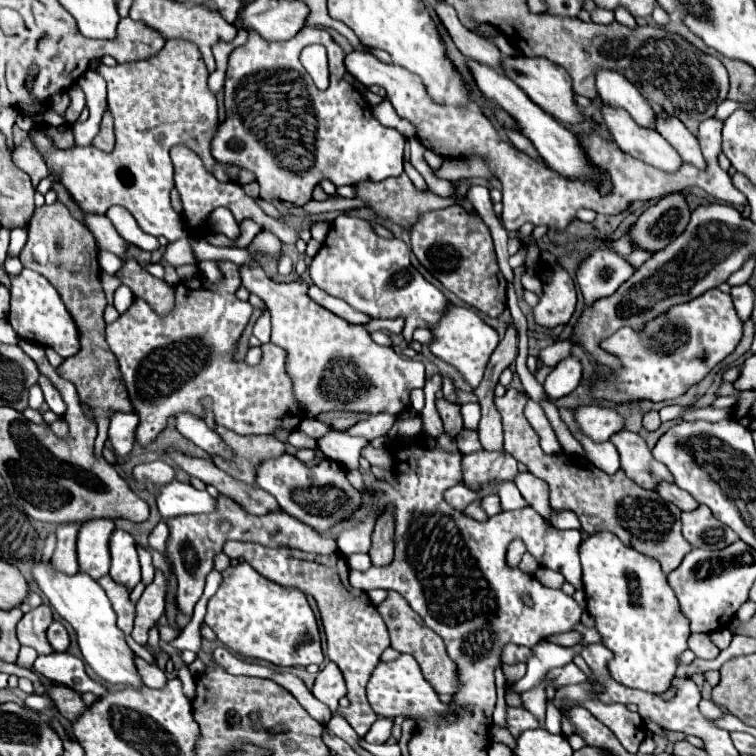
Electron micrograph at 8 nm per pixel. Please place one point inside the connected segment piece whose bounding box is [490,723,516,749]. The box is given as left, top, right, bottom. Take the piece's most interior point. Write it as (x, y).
(502, 735)

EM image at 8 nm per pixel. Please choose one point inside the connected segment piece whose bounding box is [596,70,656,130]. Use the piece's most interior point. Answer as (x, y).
(613, 88)

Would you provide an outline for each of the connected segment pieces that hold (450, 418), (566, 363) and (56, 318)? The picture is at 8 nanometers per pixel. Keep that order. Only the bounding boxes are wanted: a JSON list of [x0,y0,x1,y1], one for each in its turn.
[[436,398,464,438],[544,356,582,400],[8,268,78,358]]

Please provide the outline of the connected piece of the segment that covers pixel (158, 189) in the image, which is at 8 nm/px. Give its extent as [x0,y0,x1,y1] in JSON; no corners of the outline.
[28,40,240,242]

